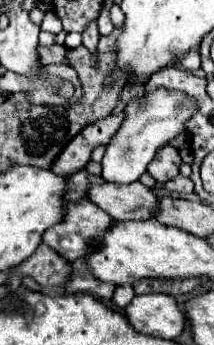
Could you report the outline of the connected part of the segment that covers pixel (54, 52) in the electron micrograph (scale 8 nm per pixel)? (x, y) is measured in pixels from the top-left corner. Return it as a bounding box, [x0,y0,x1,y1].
[38,44,64,64]

